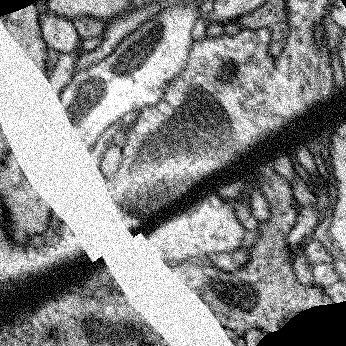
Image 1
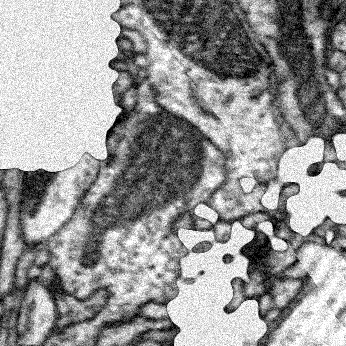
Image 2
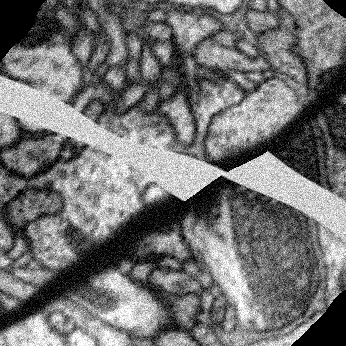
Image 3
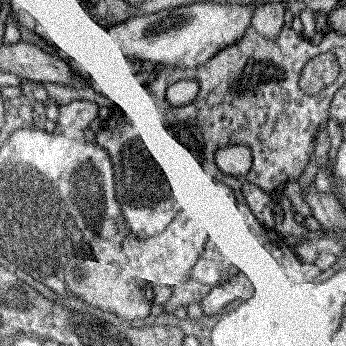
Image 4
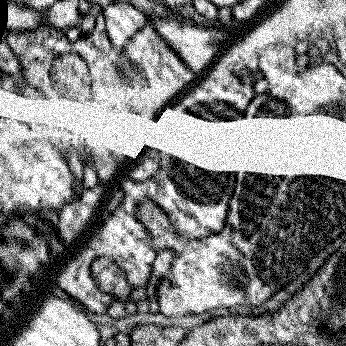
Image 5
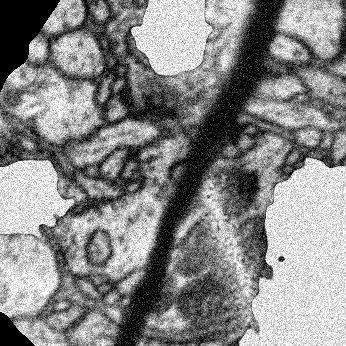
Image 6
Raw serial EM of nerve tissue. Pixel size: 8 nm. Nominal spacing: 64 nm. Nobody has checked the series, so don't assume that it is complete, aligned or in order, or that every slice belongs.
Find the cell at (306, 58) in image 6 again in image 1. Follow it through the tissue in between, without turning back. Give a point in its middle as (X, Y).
(62, 37)

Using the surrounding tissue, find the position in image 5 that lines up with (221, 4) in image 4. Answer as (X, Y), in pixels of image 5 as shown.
(170, 16)

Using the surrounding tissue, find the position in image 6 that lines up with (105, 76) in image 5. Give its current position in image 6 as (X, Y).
(191, 76)

